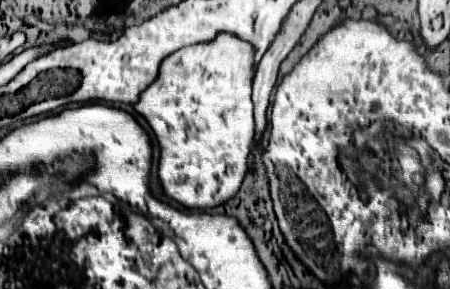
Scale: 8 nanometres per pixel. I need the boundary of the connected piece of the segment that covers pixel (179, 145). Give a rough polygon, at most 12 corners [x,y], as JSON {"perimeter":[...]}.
{"perimeter":[[253,46],[167,56],[133,104],[163,194],[217,208],[247,174]]}

